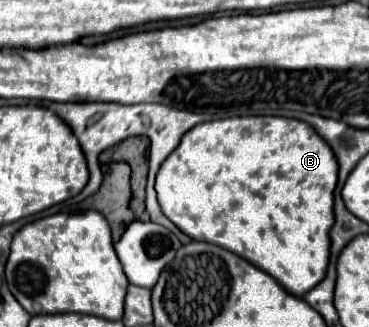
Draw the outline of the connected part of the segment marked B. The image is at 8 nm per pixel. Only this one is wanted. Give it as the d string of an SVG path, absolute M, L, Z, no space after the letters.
M255 115L229 117L229 119L199 123L189 133L185 133L179 147L163 161L163 165L157 173L155 191L157 191L157 199L159 199L159 205L161 205L161 211L165 213L165 217L171 219L185 235L189 235L191 239L197 239L197 241L215 243L223 249L229 249L229 251L237 253L239 257L249 259L253 265L257 265L259 269L269 273L273 279L277 279L289 293L293 293L297 297L303 297L309 289L313 289L319 281L323 281L323 277L327 273L329 255L331 255L331 251L329 251L331 249L329 231L335 223L333 191L335 191L335 185L337 185L337 171L339 171L339 165L337 165L333 149L329 149L327 141L309 123L299 121L299 119L289 119L289 117L255 117Z

